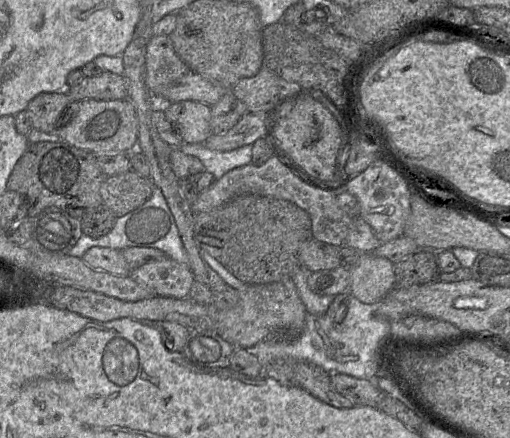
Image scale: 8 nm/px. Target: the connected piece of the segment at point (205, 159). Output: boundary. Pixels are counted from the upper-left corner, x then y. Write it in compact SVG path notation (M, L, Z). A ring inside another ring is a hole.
M182 144L180 150L190 156L197 157L217 180L228 171L251 163L252 145L244 145L230 151L216 151L203 144Z

